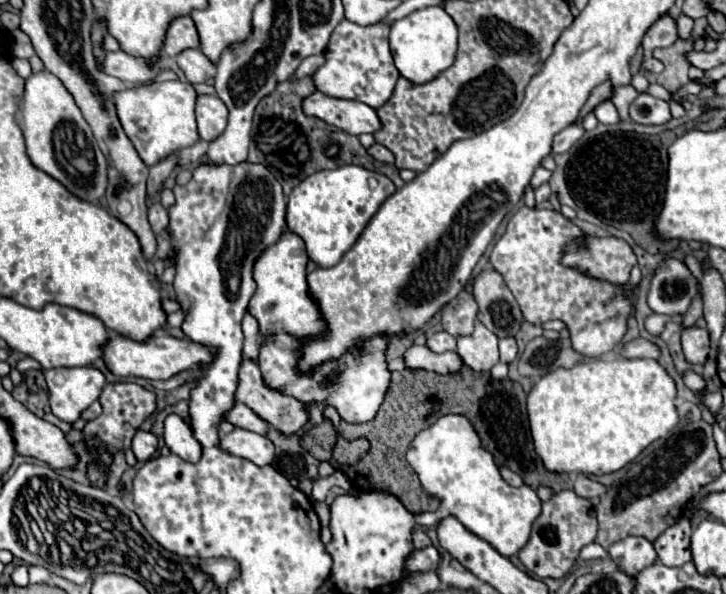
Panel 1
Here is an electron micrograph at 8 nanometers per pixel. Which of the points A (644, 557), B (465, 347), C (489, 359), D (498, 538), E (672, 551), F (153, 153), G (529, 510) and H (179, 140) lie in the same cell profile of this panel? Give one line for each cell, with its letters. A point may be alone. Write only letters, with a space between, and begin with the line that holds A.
A
B C
D G
E
F H

